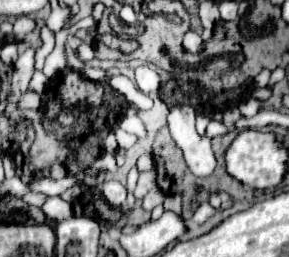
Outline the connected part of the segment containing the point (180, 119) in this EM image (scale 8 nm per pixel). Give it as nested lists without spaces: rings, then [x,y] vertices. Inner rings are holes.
[[[172,105],[168,109],[168,127],[172,139],[184,153],[188,169],[196,177],[212,175],[216,167],[216,157],[210,147],[210,139],[196,131],[196,111],[190,105]]]

